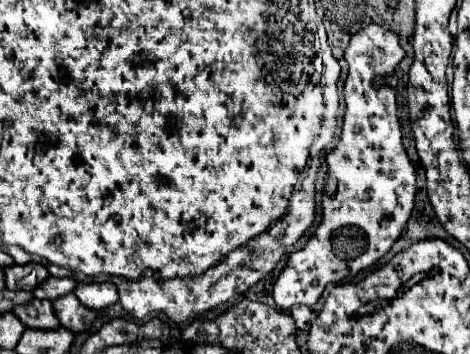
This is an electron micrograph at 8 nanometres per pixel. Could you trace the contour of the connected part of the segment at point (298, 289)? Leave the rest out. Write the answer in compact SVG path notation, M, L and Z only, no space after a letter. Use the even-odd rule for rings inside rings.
M369 24L355 36L345 50L345 60L349 64L349 74L345 78L345 116L343 116L343 132L337 146L331 154L325 156L329 176L337 180L335 194L324 195L321 202L322 220L303 246L303 250L291 252L285 268L273 286L273 298L279 308L291 308L295 304L313 306L327 284L341 282L343 278L357 276L363 268L373 266L401 236L403 226L407 224L413 200L415 200L415 168L407 158L407 152L401 142L401 128L397 120L397 102L395 90L387 84L387 78L395 72L397 64L405 58L405 50L399 42L397 32L383 30L379 24Z

